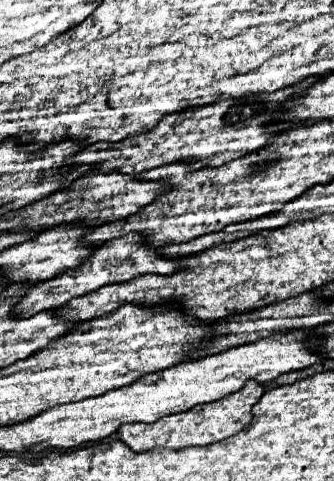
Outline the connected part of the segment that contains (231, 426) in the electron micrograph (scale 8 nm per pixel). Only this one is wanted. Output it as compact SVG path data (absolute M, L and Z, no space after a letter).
M246 381L246 385L220 399L214 403L204 403L198 407L192 407L190 411L184 413L176 413L176 415L168 415L162 417L160 421L146 425L146 423L128 423L124 427L118 429L118 439L122 439L132 451L140 453L140 451L150 451L154 447L188 447L188 445L208 445L214 441L222 441L238 431L242 431L250 421L252 421L252 407L258 403L258 399L264 395L264 385L260 385L258 381Z

